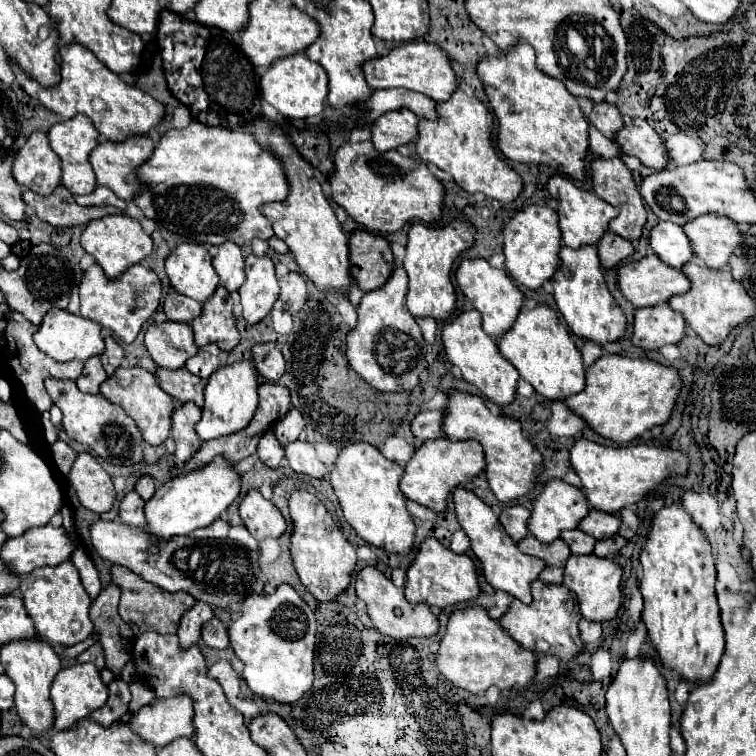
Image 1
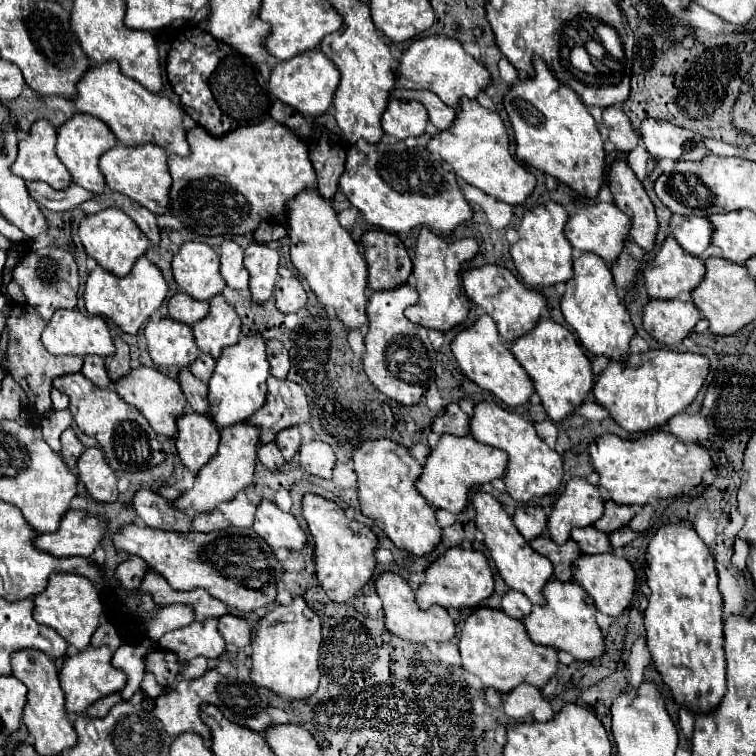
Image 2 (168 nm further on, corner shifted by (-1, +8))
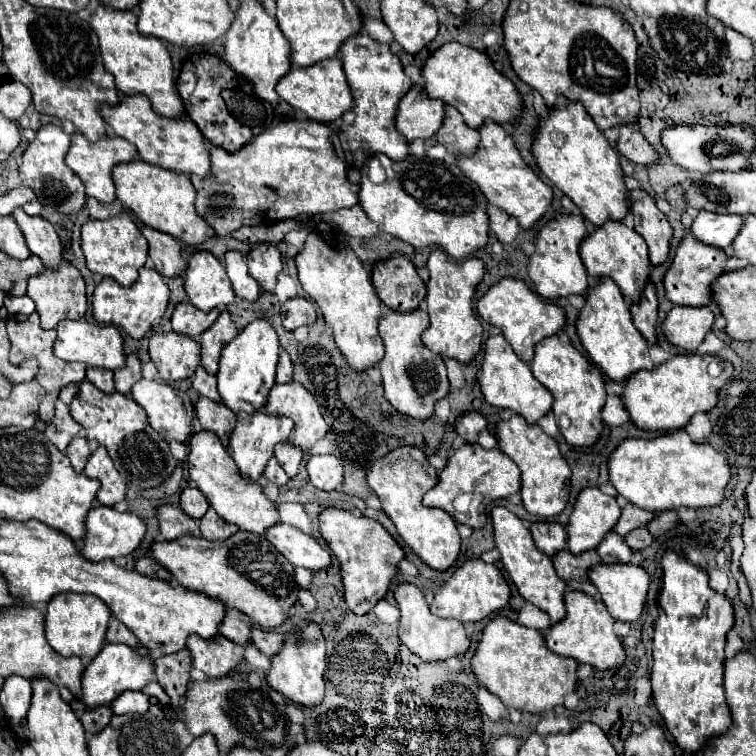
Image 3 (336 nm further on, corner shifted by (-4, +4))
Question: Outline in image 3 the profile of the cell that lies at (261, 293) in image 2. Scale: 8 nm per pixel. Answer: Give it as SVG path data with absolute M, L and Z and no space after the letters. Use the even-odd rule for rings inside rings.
M258 243L246 255L250 275L264 291L274 291L276 275L282 271L282 257L274 243Z

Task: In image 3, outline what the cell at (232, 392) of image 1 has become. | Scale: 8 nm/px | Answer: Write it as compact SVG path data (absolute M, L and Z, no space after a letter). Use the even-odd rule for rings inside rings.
M256 319L248 323L240 333L222 349L220 371L218 371L218 393L222 403L234 413L254 413L266 405L268 393L274 387L276 365L280 357L280 341L274 327L266 319Z

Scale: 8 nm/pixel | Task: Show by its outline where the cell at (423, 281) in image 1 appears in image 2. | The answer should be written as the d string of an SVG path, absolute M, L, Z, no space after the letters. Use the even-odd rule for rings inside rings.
M421 229L415 243L415 259L413 259L413 279L419 293L417 305L405 309L405 315L423 327L449 331L455 325L467 321L469 317L469 301L461 291L461 265L473 259L477 253L477 241L473 237L449 239L431 229Z

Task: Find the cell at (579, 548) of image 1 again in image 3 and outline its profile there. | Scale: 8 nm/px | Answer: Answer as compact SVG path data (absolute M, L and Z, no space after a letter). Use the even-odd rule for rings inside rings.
M610 531L602 539L602 543L598 545L596 551L600 553L604 563L606 563L606 559L616 561L616 563L630 563L630 557L632 557L632 549L628 549L626 541L618 533L614 533L614 531Z

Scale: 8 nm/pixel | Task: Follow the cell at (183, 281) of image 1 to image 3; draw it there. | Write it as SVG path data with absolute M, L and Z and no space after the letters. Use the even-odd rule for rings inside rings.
M198 251L190 257L184 289L190 303L200 311L224 309L236 301L224 265L208 251Z

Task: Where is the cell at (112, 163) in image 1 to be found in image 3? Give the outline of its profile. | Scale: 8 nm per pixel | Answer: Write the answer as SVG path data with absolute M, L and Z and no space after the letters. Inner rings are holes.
M134 161L116 165L112 177L116 185L116 197L122 201L124 209L132 211L146 227L168 233L190 247L198 247L214 237L214 229L194 209L196 189L188 175L178 175L144 161Z

